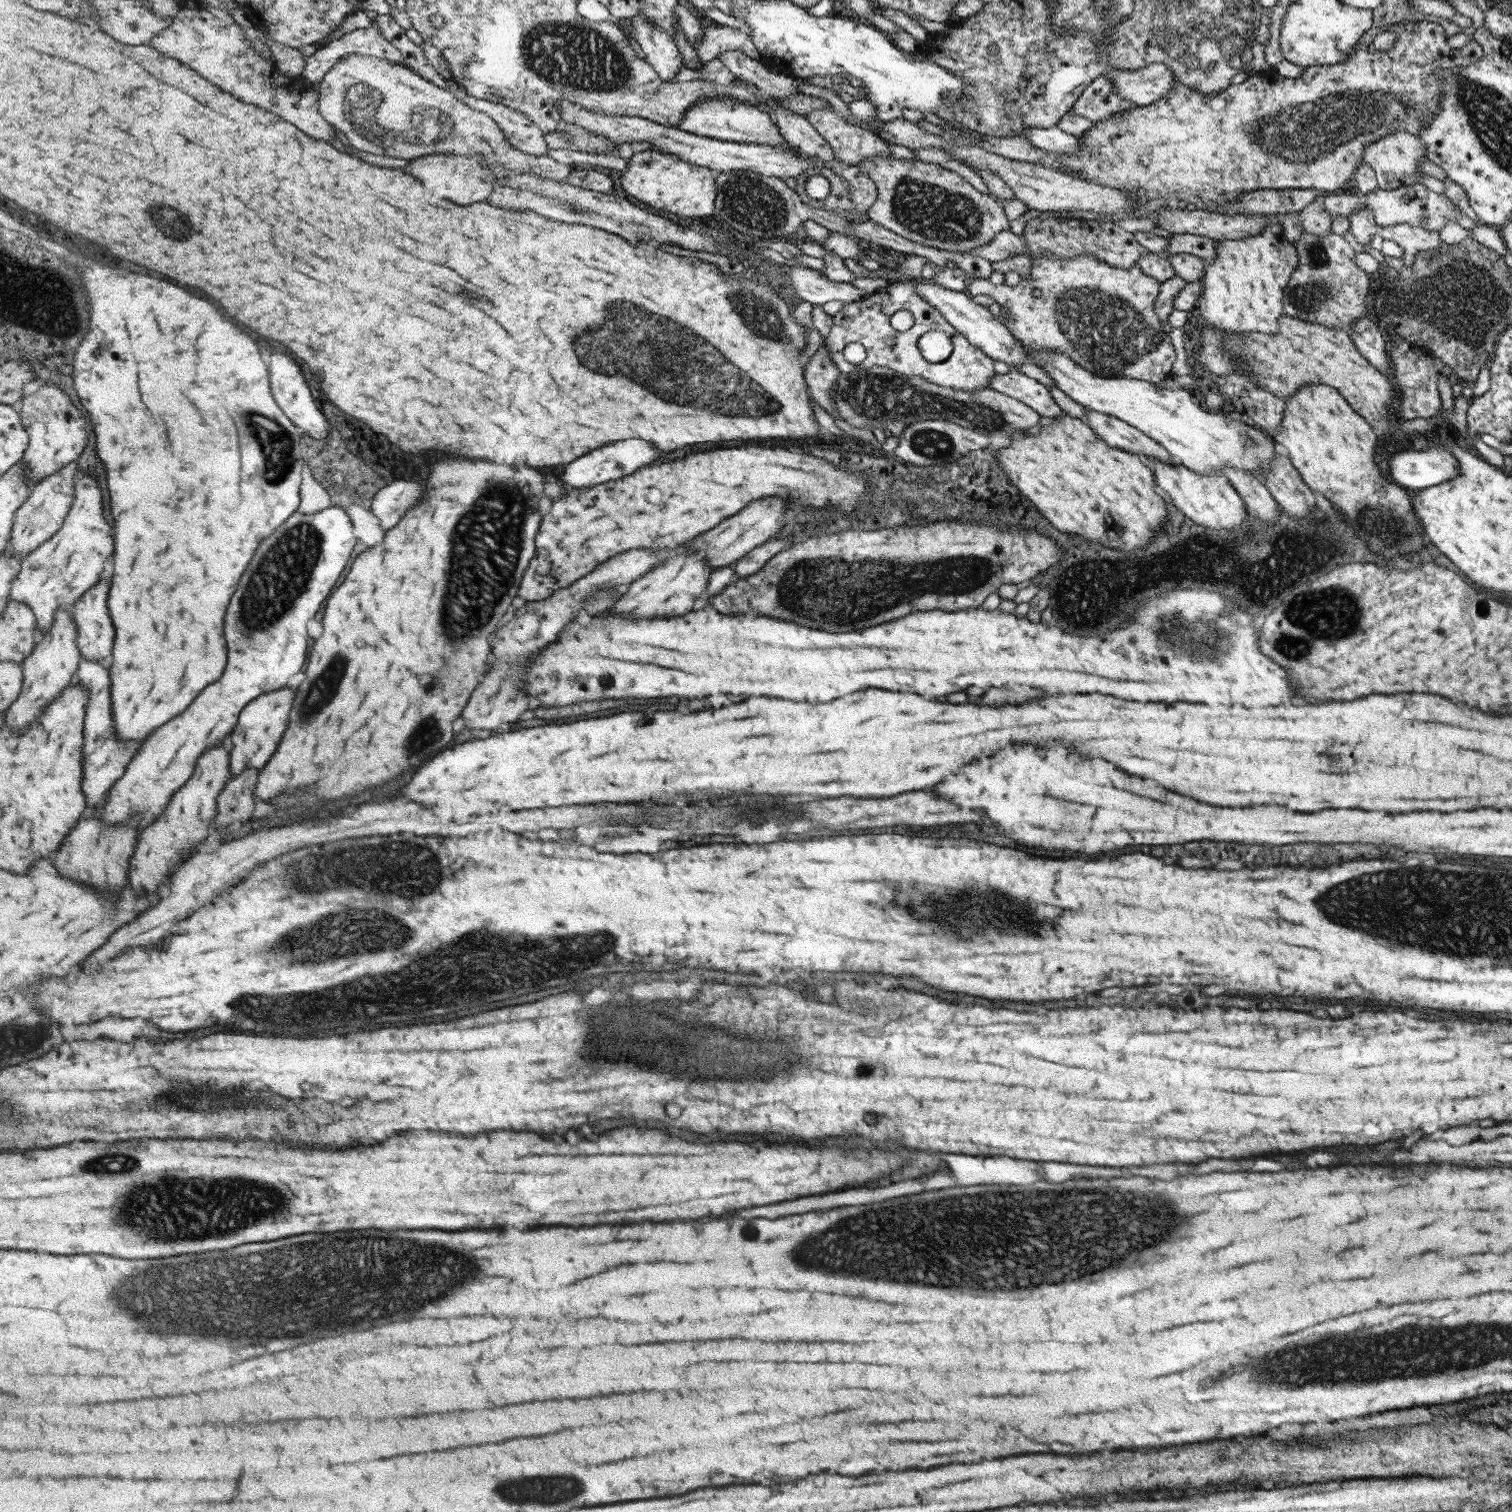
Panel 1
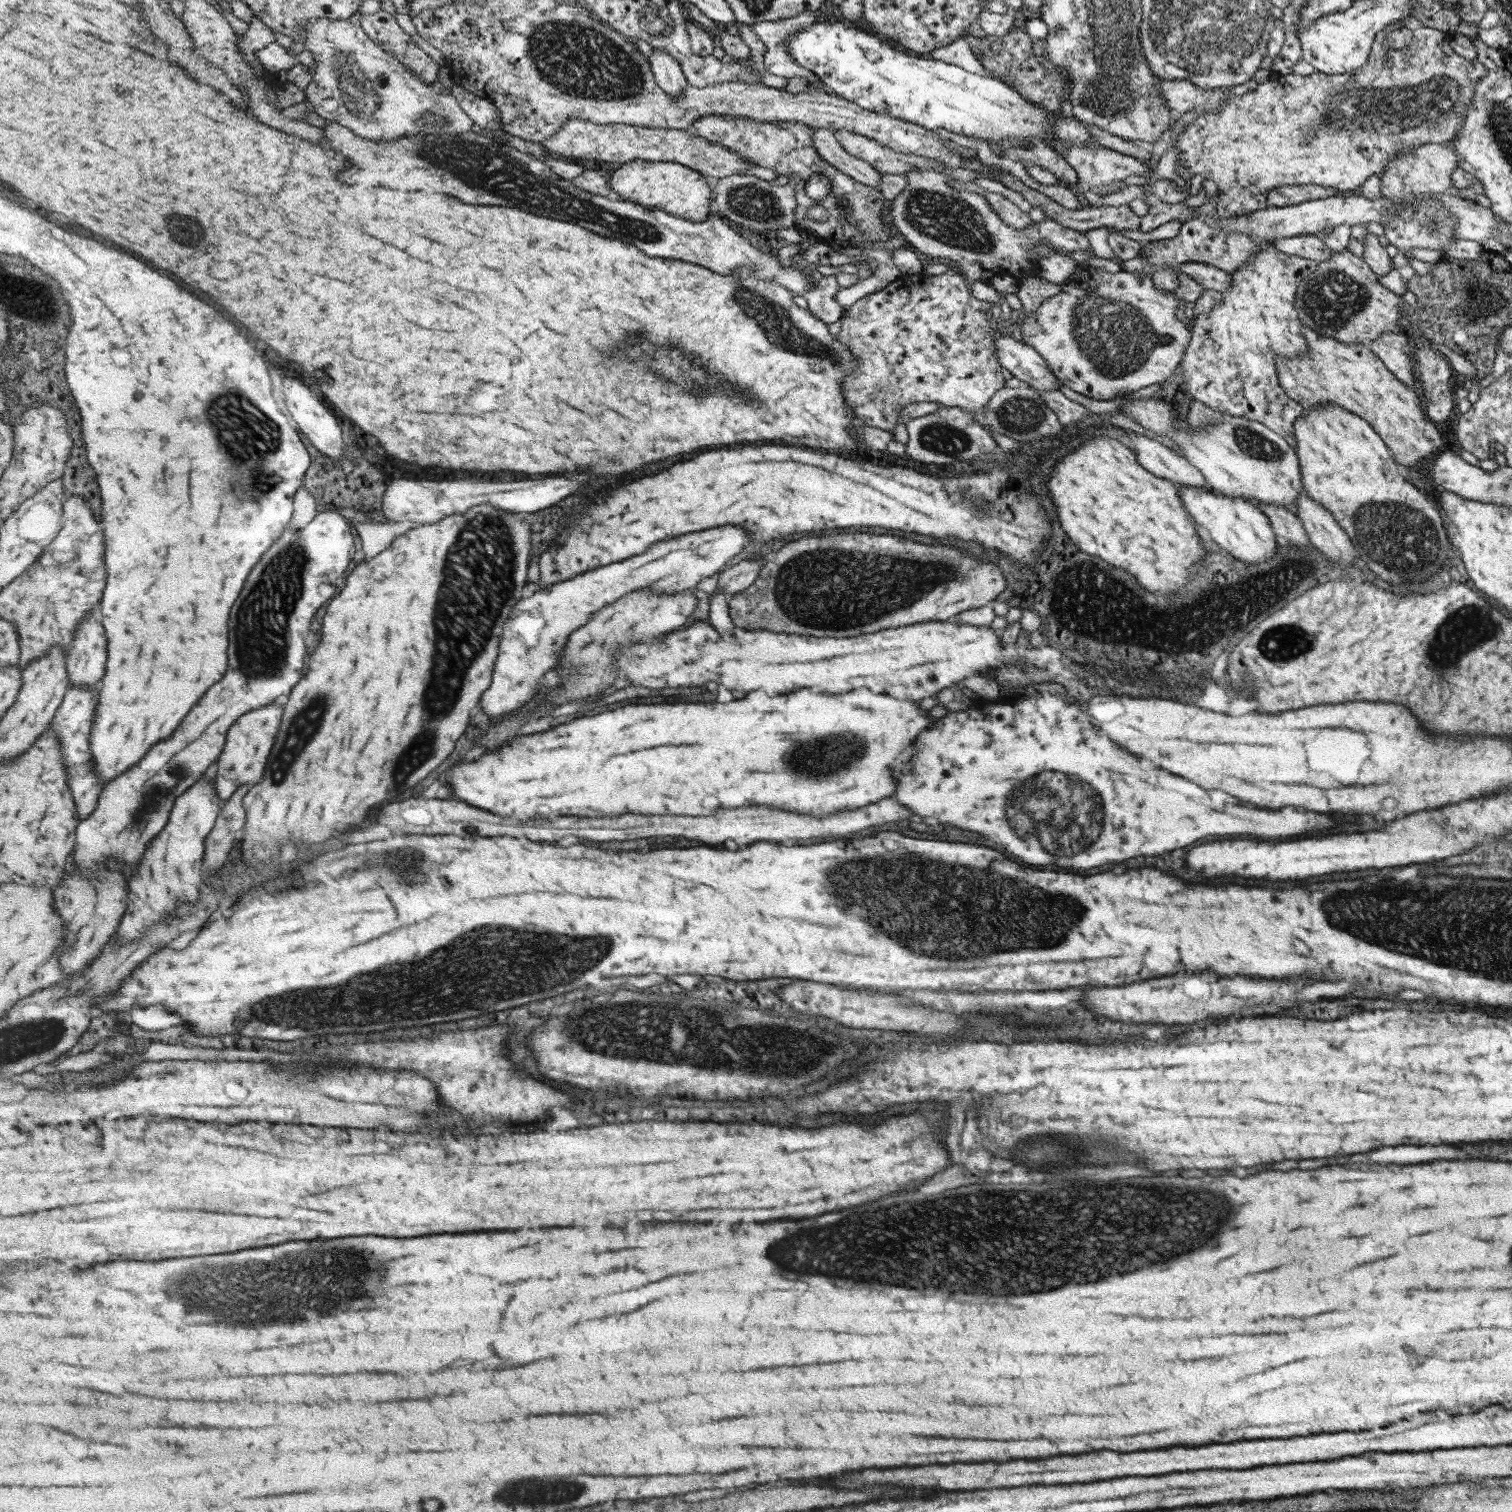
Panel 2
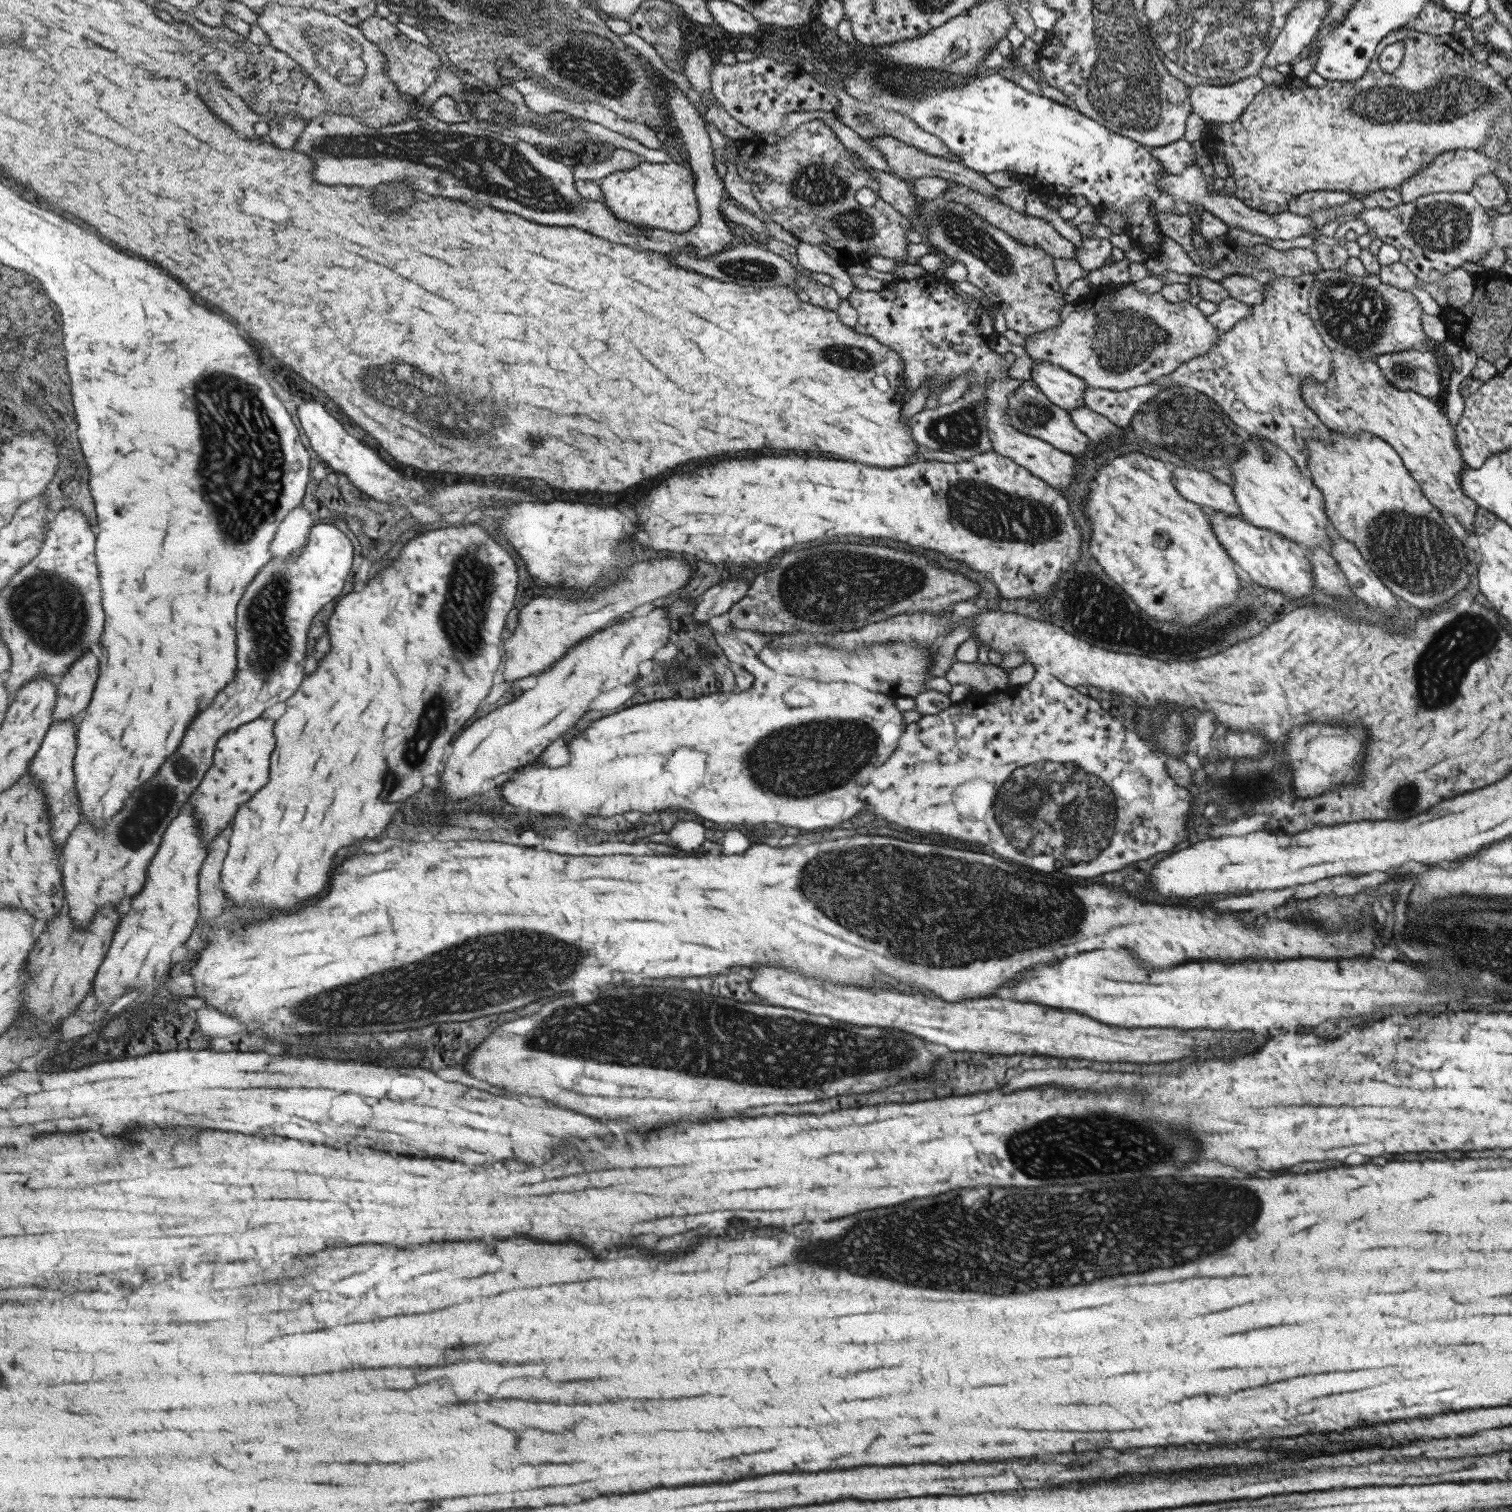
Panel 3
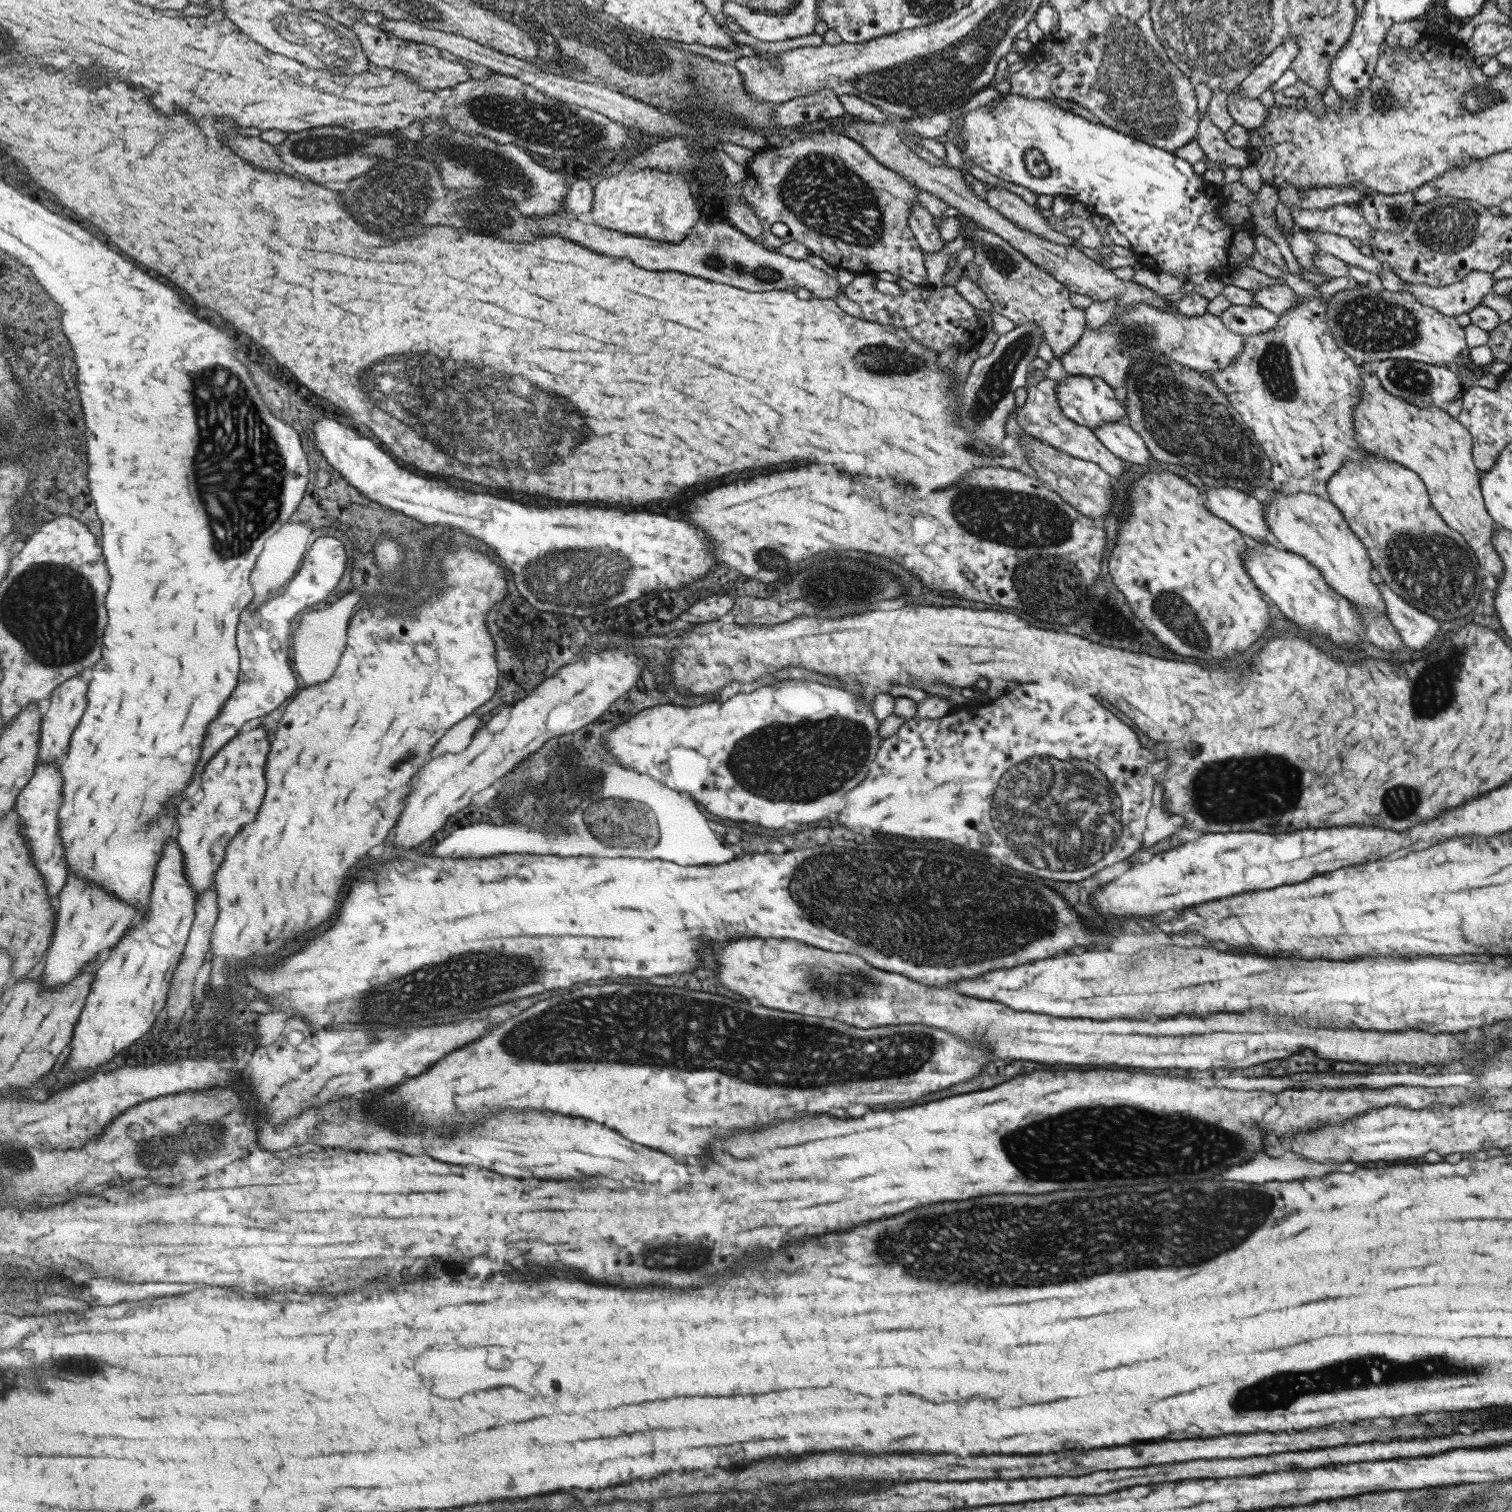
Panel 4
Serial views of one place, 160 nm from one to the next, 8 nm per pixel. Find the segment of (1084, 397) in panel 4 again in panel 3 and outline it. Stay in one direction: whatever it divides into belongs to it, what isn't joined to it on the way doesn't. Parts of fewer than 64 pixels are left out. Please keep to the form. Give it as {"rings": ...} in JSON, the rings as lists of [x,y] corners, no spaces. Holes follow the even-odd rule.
{"rings":[[[1034,362],[1034,364],[1030,379],[1051,404],[1055,404],[1067,414],[1073,408],[1085,408],[1083,391],[1086,389],[1086,384],[1083,380],[1049,362]]]}

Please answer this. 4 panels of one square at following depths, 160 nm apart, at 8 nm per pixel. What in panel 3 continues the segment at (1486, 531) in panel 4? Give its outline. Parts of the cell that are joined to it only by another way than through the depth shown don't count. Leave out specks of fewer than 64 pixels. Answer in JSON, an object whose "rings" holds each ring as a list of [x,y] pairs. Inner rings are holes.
{"rings":[[[1337,350],[1331,351],[1331,373],[1326,382],[1305,381],[1301,383],[1300,393],[1303,403],[1327,428],[1351,436],[1358,432],[1370,432],[1373,436],[1381,437],[1399,455],[1403,466],[1419,485],[1424,497],[1438,512],[1453,516],[1469,534],[1472,532],[1474,514],[1479,506],[1461,492],[1461,470],[1465,470],[1466,466],[1453,445],[1455,434],[1445,416],[1443,403],[1429,400],[1413,391],[1395,388],[1385,380],[1374,360],[1361,360]]]}

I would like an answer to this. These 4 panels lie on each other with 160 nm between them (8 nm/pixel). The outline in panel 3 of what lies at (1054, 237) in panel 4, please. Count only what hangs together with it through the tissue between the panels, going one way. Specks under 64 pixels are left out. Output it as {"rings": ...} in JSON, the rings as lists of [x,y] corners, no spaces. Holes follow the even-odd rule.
{"rings":[[[878,136],[873,139],[869,139],[869,145],[881,152],[887,166],[900,178],[919,178],[919,177],[937,177],[943,180],[950,180],[956,184],[967,186],[967,188],[981,193],[983,197],[987,199],[996,200],[994,192],[998,189],[997,186],[993,186],[981,173],[973,172],[967,167],[964,167],[961,163],[953,160],[947,160],[938,156],[933,156],[923,152],[921,149],[908,146],[895,138],[889,136]]]}

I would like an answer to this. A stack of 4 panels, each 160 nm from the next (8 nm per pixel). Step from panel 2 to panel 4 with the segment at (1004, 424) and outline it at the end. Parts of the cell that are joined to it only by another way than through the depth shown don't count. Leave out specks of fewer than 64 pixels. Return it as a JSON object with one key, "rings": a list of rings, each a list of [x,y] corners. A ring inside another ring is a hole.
{"rings":[[[1043,379],[1037,384],[1026,388],[1026,399],[1021,408],[1016,409],[1016,421],[1025,434],[1039,439],[1062,453],[1068,454],[1079,460],[1086,460],[1096,464],[1109,477],[1119,477],[1128,470],[1125,461],[1111,454],[1086,426],[1069,420],[1055,401],[1054,386],[1058,380]]]}

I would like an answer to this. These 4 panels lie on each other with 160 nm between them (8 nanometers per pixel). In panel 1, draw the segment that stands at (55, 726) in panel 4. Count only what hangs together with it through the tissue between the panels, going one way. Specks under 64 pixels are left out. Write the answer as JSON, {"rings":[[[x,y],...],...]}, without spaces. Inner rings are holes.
{"rings":[[[101,579],[74,604],[78,645],[85,659],[105,660],[113,654],[115,624],[109,614],[109,582]]]}

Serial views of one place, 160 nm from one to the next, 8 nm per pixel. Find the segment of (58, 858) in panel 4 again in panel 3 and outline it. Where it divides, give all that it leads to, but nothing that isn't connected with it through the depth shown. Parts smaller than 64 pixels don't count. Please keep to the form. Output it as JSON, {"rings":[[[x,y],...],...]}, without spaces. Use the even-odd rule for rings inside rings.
{"rings":[[[55,721],[48,730],[40,751],[37,752],[36,758],[32,759],[31,764],[31,773],[34,774],[32,777],[42,784],[41,789],[48,794],[49,814],[52,816],[51,823],[53,823],[53,841],[62,852],[67,840],[69,840],[69,835],[76,830],[83,818],[81,814],[82,800],[76,787],[77,777],[74,771],[79,743],[78,733],[79,728],[77,731],[75,730],[75,722]]]}

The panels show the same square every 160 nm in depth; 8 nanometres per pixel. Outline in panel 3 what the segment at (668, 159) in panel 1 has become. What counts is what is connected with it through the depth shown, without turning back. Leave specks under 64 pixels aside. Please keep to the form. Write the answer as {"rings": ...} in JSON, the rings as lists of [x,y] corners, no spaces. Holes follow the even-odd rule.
{"rings":[[[672,161],[667,163],[641,163],[632,169],[614,172],[600,182],[605,193],[604,202],[621,220],[646,227],[665,229],[674,233],[682,233],[697,226],[700,212],[697,212],[696,173],[686,162]]]}

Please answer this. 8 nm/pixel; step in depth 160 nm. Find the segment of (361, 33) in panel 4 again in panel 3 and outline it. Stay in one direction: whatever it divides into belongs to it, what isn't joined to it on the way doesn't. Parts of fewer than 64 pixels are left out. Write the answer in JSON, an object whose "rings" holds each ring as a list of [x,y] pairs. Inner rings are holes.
{"rings":[[[375,15],[370,19],[364,20],[359,25],[364,35],[379,46],[389,59],[388,76],[398,84],[402,93],[417,99],[437,80],[441,60],[427,45],[411,40],[411,38],[402,34],[396,25],[388,23],[381,16]]]}

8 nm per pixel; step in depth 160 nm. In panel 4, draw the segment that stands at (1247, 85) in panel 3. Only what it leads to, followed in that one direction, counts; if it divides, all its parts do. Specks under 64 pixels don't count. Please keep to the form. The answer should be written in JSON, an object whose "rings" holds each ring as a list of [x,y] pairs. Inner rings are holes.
{"rings":[[[1233,87],[1225,97],[1224,106],[1231,122],[1246,129],[1257,128],[1263,124],[1268,112],[1259,99],[1240,97],[1239,87]]]}

